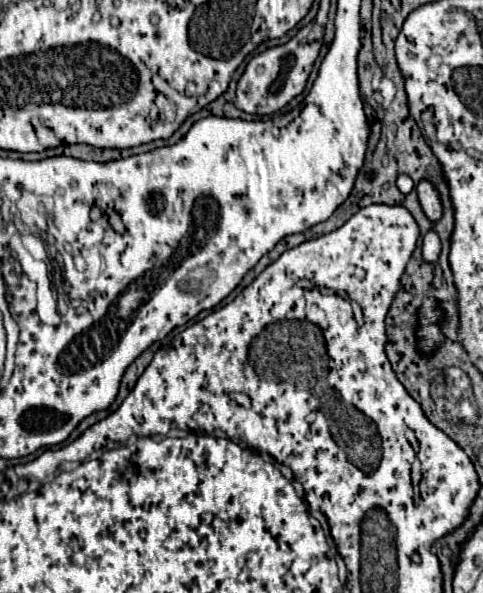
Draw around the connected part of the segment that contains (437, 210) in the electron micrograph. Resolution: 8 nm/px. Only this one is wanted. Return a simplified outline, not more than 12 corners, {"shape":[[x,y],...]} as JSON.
{"shape":[[423,179],[415,189],[427,219],[443,217],[437,187]]}

